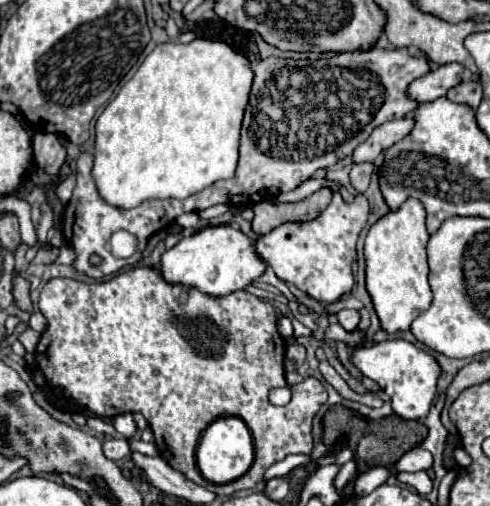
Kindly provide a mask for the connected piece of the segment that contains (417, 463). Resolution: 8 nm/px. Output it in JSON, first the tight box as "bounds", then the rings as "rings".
{"bounds":[396,447,434,471],"rings":[[[414,447],[412,451],[408,451],[408,455],[402,455],[400,461],[396,463],[398,471],[426,471],[430,469],[434,463],[434,457],[430,451],[422,449],[422,447]]]}

